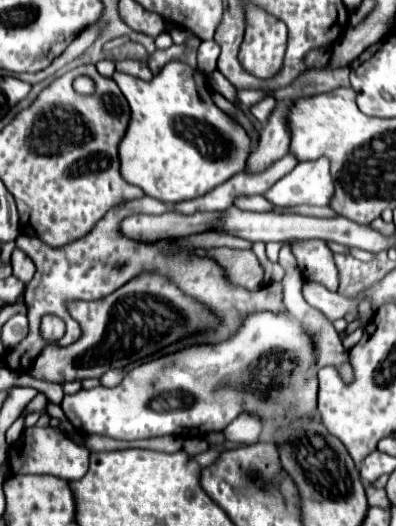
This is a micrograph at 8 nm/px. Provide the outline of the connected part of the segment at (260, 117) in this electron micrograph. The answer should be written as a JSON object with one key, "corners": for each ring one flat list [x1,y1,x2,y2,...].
{"corners":[[268,96,268,98,264,98,264,100,260,100,258,104,254,104,252,108,250,108,250,112,254,114,254,118,260,122,260,124,264,124,266,120,268,120,268,116,272,114,272,110,274,110,274,106,276,106,276,100,272,98,272,96]]}

